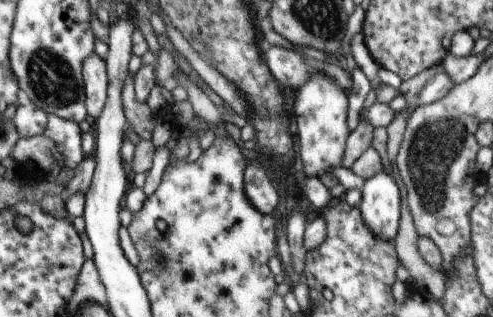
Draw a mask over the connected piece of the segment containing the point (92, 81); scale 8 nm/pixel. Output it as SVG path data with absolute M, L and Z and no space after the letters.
M96 52L85 60L85 87L90 116L98 118L108 102L109 72Z

